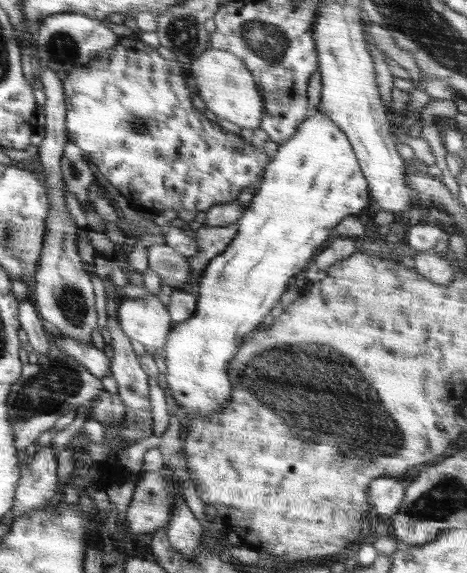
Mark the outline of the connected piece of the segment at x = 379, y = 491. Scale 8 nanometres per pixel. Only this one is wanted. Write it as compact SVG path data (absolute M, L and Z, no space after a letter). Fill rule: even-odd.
M393 476L377 477L368 487L369 505L379 511L383 518L396 514L401 507L406 489L400 484L400 479Z

